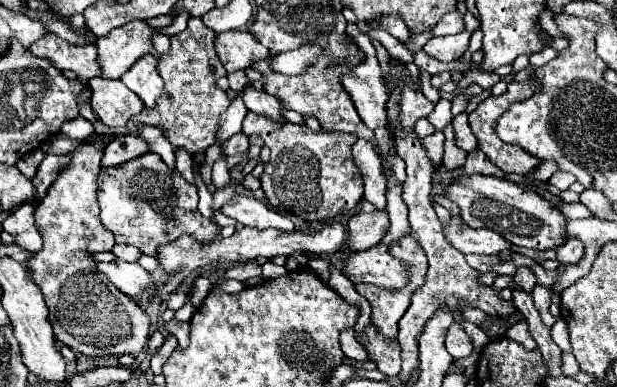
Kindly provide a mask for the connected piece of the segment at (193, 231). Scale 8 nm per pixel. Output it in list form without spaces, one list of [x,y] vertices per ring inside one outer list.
[[[144,153],[118,167],[102,167],[98,177],[100,219],[116,237],[116,243],[138,247],[146,255],[158,255],[158,247],[190,235],[198,243],[216,238],[216,225],[198,210],[196,185],[188,183],[178,169],[170,169],[160,155]]]

